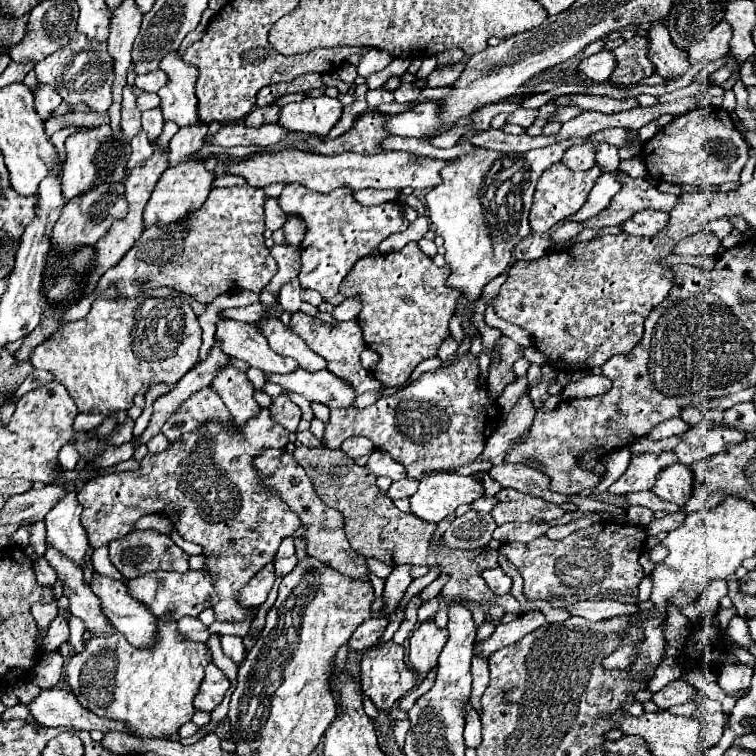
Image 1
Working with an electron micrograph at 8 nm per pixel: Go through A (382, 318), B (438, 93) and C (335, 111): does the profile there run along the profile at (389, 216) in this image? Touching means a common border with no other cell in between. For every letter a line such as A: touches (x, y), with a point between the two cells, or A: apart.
A: touches (351, 269)
B: apart
C: apart

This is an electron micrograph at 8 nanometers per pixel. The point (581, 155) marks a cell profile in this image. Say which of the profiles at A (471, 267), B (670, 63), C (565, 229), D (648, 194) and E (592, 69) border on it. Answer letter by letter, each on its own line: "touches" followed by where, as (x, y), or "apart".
A: touches (569, 147)
B: apart
C: apart
D: apart
E: apart

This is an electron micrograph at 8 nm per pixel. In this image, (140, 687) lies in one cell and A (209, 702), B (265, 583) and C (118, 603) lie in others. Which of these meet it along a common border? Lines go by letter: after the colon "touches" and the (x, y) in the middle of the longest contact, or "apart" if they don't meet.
A: touches (200, 685)
B: apart
C: touches (141, 647)

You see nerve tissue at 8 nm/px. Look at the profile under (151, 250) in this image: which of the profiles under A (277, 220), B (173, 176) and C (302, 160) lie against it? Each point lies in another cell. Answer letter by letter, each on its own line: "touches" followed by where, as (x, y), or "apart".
A: touches (263, 204)
B: touches (184, 218)
C: touches (254, 186)

